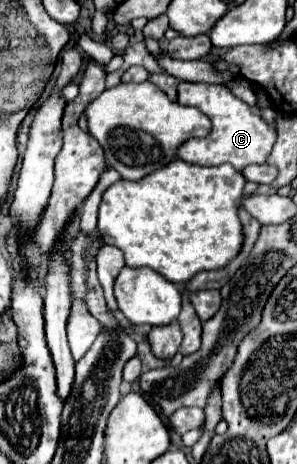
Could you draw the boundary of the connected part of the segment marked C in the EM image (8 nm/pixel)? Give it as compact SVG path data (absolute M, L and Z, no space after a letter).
M180 81L178 83L178 103L200 109L212 121L212 131L208 137L190 139L178 149L180 159L184 159L192 165L206 165L206 167L230 163L238 171L242 171L244 167L248 167L252 163L266 163L266 159L276 143L276 129L270 127L254 107L250 107L244 101L240 101L238 97L234 97L228 87Z

